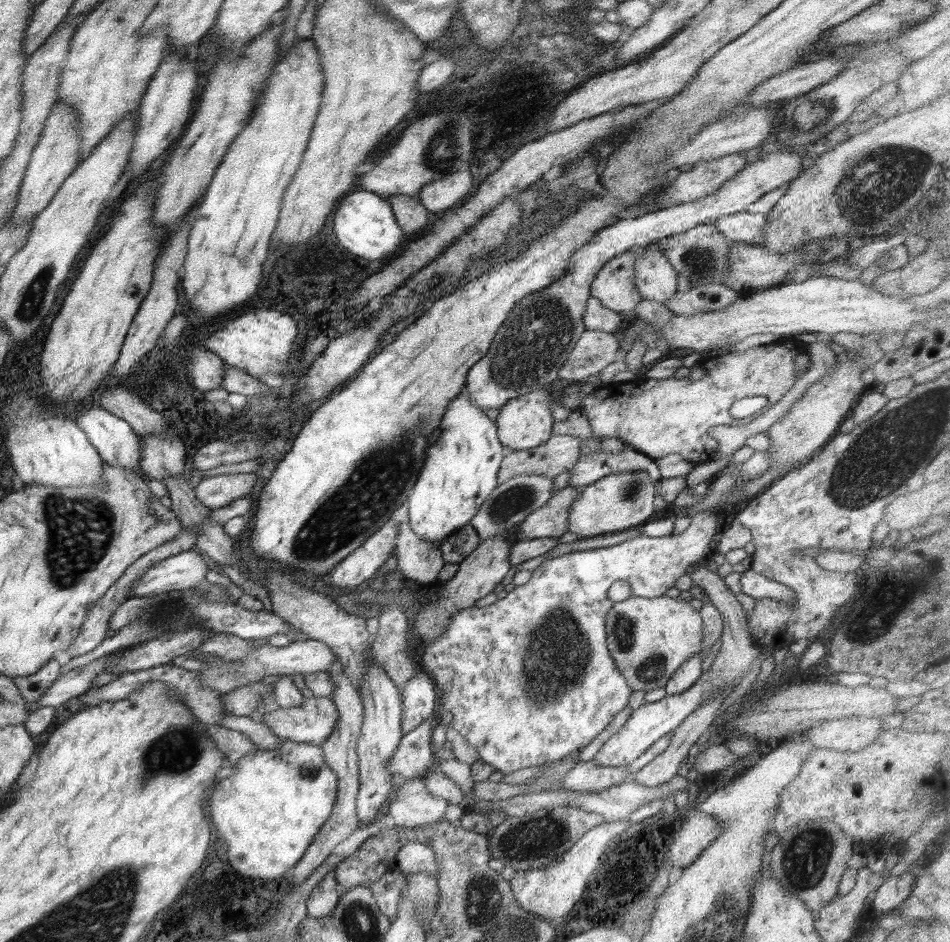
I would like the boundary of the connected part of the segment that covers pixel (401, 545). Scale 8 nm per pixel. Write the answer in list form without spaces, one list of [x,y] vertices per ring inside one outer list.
[[[409,522],[398,523],[394,552],[398,570],[410,584],[432,583],[446,566],[438,545],[420,538]]]

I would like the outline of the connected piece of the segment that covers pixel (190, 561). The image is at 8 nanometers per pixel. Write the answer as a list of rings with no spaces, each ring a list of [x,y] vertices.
[[[195,551],[172,555],[150,566],[135,582],[129,594],[142,598],[164,594],[169,590],[184,590],[204,585],[209,567]]]

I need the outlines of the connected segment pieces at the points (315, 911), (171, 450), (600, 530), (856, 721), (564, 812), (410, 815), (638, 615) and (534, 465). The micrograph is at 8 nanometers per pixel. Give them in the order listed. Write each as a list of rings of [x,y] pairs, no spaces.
[[[333,876],[320,880],[310,891],[307,898],[307,916],[310,918],[324,918],[334,912],[341,897],[342,888]]]
[[[170,434],[144,435],[140,444],[140,471],[156,480],[168,477],[181,477],[184,474],[186,464],[186,446],[180,442],[180,438]]]
[[[646,470],[608,474],[594,484],[583,486],[582,494],[570,508],[567,531],[574,532],[579,538],[592,538],[599,534],[619,533],[647,523],[656,510],[653,504],[656,486],[659,486],[659,483],[654,482]]]
[[[858,716],[830,720],[809,728],[798,738],[808,739],[816,749],[856,752],[873,743],[882,732],[880,722],[874,722],[874,718],[864,720]]]
[[[556,806],[527,816],[507,816],[506,820],[489,834],[491,858],[497,858],[505,866],[511,866],[518,871],[533,868],[544,870],[556,859],[560,859],[584,834],[602,822],[603,817],[599,814],[577,806]]]
[[[421,777],[397,782],[394,792],[386,804],[385,813],[392,816],[397,827],[414,828],[443,818],[449,803],[432,796]]]
[[[630,595],[624,601],[615,602],[605,616],[607,645],[617,669],[626,677],[634,691],[650,691],[662,688],[676,669],[691,656],[701,651],[702,617],[699,610],[692,608],[682,598],[671,598],[664,595],[658,598],[642,598]]]
[[[552,435],[550,440],[532,450],[513,451],[501,463],[498,483],[520,475],[557,477],[569,472],[582,456],[580,446],[581,440],[573,435]]]

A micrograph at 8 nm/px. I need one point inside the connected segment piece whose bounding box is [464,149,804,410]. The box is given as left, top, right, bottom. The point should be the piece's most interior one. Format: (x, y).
(532, 345)

